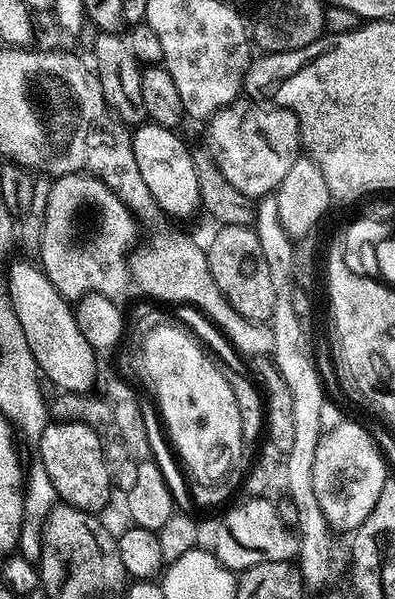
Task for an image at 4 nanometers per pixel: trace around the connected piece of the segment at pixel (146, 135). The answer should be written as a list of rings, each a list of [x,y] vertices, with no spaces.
[[[146,121],[133,128],[132,149],[136,153],[140,177],[144,177],[144,185],[148,185],[148,193],[152,193],[157,210],[168,211],[172,215],[188,215],[194,210],[199,210],[200,185],[196,181],[196,165],[192,165],[191,148],[186,147],[185,141],[178,134],[177,130]]]

